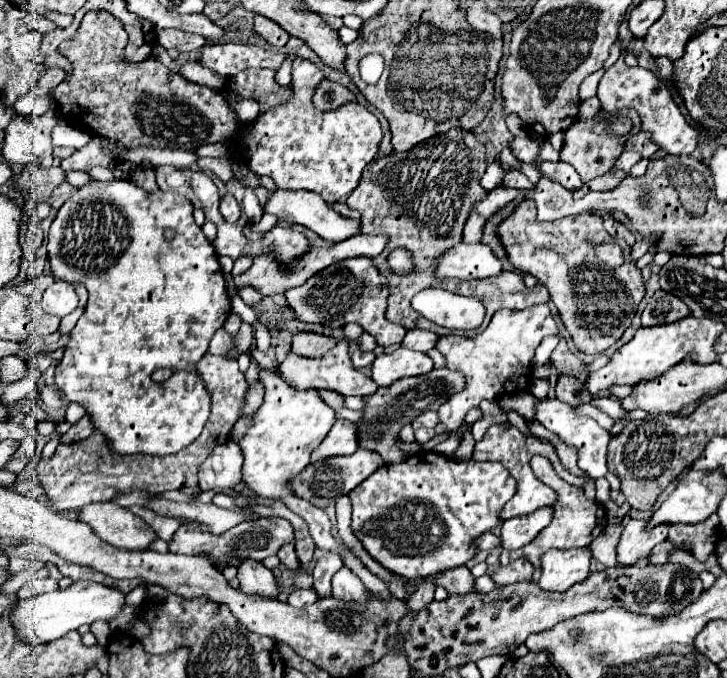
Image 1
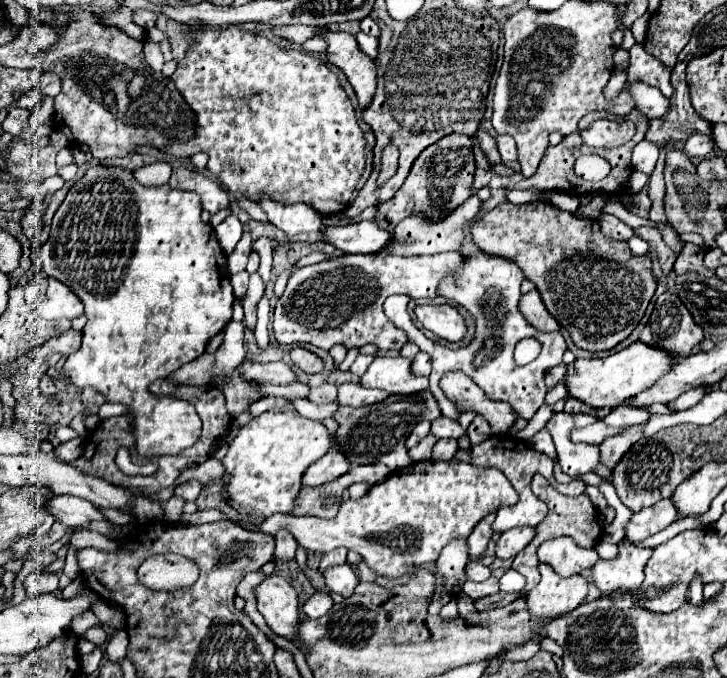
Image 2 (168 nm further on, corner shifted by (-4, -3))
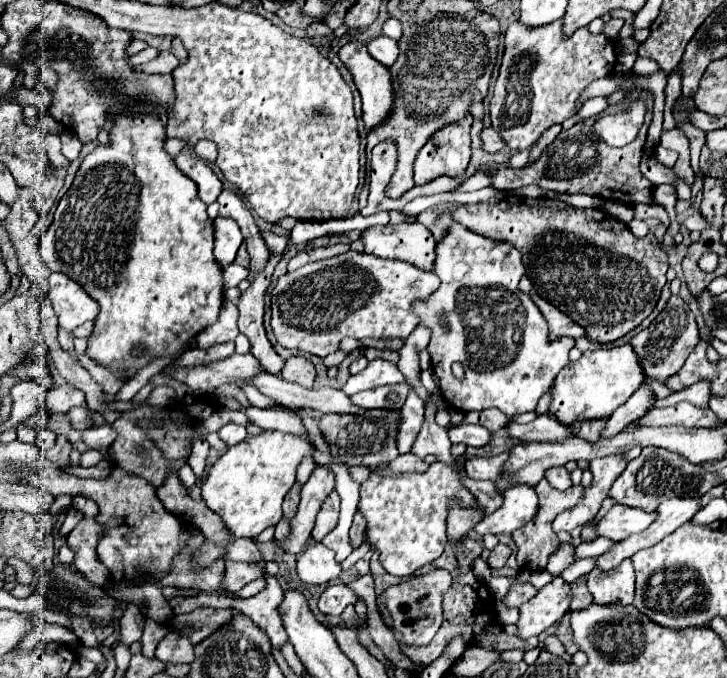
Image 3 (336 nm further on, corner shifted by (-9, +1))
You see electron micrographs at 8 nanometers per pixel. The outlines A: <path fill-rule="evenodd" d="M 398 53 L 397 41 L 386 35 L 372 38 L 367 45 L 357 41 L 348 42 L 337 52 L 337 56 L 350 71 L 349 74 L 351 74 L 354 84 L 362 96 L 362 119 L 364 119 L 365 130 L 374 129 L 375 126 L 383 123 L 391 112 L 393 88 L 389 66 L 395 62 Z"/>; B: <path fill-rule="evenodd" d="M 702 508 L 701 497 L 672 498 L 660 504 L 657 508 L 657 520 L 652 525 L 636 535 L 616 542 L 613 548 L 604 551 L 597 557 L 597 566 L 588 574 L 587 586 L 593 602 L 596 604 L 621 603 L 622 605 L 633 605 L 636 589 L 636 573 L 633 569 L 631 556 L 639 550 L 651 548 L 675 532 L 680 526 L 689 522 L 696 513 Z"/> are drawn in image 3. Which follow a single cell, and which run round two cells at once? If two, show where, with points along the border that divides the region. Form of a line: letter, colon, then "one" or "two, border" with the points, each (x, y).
A: two, border (367, 45), (367, 50), (388, 67)
B: two, border (630, 558), (623, 559), (610, 570), (601, 570), (596, 567)

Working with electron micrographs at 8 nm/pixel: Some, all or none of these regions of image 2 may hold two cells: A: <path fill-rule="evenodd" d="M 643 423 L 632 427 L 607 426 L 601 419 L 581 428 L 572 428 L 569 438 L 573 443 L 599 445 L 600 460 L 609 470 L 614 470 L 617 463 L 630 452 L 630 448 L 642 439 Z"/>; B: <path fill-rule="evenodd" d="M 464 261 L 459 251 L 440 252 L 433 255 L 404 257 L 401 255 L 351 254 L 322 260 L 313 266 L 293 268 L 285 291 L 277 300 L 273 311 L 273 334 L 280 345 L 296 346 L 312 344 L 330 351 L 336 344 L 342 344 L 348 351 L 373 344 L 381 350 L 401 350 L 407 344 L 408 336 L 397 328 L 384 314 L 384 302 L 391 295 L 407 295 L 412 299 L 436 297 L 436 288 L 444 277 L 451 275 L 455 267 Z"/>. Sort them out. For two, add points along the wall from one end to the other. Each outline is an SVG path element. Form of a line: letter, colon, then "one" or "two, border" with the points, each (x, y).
A: two, border (627, 428), (618, 434), (607, 437), (600, 445)
B: one

